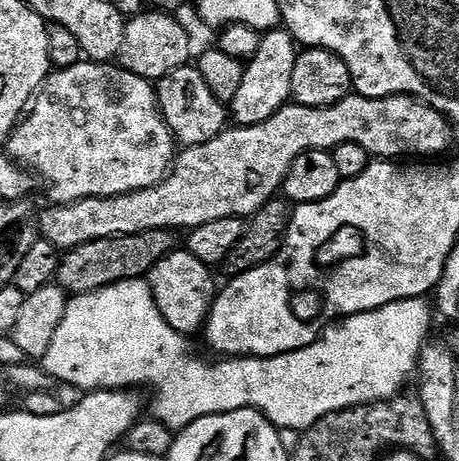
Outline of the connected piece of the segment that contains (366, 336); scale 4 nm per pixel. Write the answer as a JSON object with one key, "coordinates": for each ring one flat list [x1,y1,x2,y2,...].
{"coordinates":[[149,280,121,281,91,293,79,293,67,300,64,319,60,323,60,327,56,327,56,335,52,335,52,343,48,343,48,351,40,358,40,365,46,369,48,375,55,376,59,383,65,383,75,390,77,390,76,388,82,389,81,391,93,391,96,389,125,390,127,387,138,387,134,385,147,385,154,392,153,420,164,423,175,431,186,429,193,421,201,417,216,415,219,411,224,410,231,413,237,409,257,409,258,412,263,413,273,425,282,431,287,431,286,429,305,431,312,428,321,417,329,413,335,413,341,409,350,409,353,405,366,405,373,401,389,401,390,398,397,397,403,392,402,384,409,379,410,372,411,375,415,372,419,353,428,341,426,332,430,329,430,309,432,313,431,302,430,305,428,302,429,300,421,297,409,297,403,301,388,303,371,313,357,313,354,317,343,317,337,323,329,326,317,341,291,353,281,353,275,357,231,357,229,359,210,359,214,361,205,361,204,358,197,357,194,354,193,347,186,342,189,340,183,334,177,333,172,327,168,327,164,315,160,315,160,307,156,307,156,299,150,290]]}

